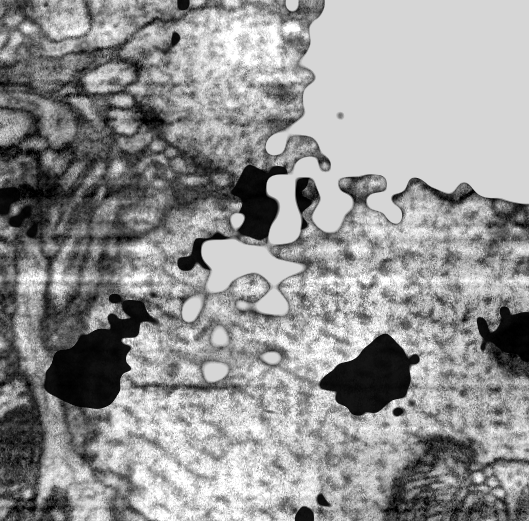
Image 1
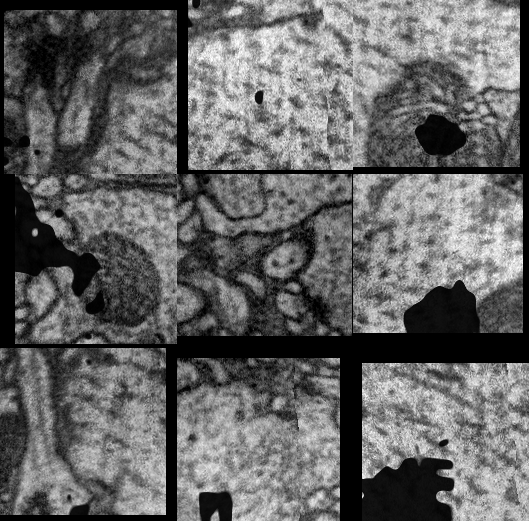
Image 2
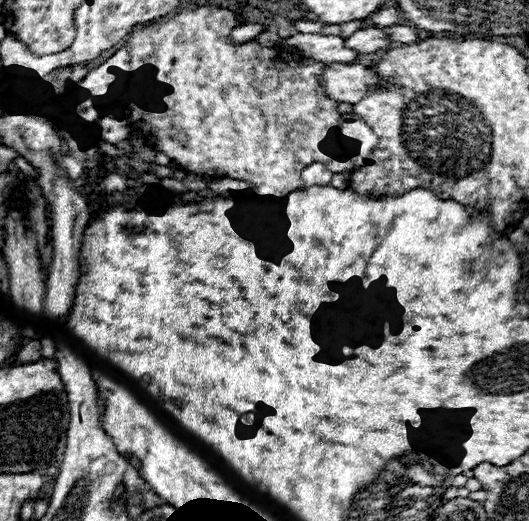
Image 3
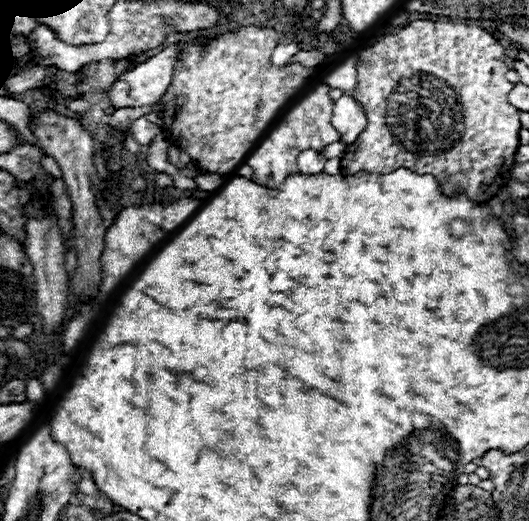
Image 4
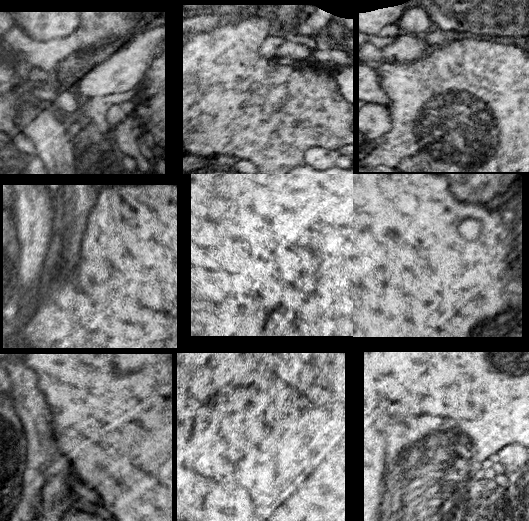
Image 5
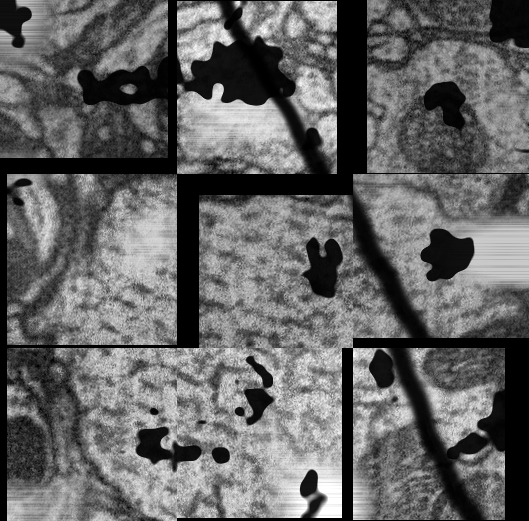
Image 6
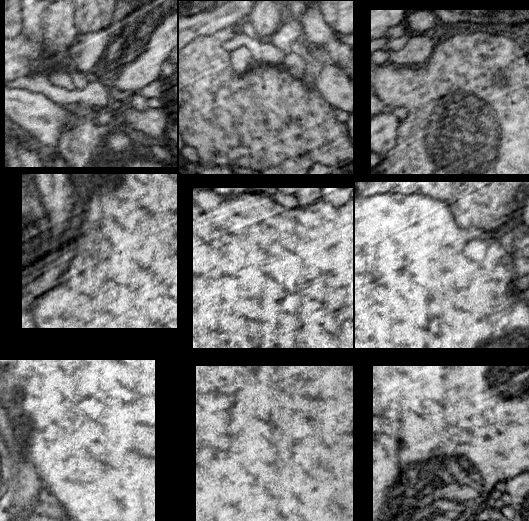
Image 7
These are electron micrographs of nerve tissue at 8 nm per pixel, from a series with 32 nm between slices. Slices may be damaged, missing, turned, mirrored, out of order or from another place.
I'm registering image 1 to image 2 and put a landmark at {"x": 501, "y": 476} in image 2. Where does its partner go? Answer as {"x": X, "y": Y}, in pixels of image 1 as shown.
{"x": 317, "y": 438}

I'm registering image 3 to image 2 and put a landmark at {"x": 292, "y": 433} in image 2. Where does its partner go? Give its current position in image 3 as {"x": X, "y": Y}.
{"x": 273, "y": 63}

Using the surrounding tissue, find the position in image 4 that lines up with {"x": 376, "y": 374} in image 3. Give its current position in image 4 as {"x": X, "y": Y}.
{"x": 392, "y": 337}

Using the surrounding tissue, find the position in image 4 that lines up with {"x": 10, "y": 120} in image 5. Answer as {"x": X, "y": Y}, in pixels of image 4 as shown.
{"x": 35, "y": 133}

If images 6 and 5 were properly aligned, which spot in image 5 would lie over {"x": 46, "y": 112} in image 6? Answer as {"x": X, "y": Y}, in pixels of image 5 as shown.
{"x": 36, "y": 128}

